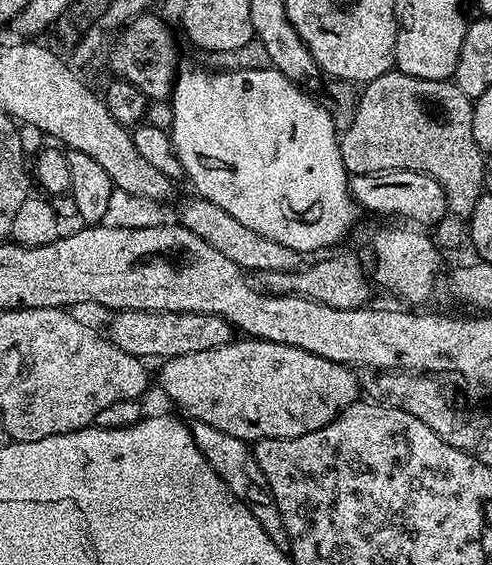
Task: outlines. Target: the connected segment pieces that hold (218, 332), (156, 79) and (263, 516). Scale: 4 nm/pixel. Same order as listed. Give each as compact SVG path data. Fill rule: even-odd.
M120 310L108 324L106 335L112 344L131 356L181 356L198 350L210 350L226 346L234 339L234 329L214 314L193 312L147 312L146 310Z
M145 14L135 16L129 24L124 25L115 37L110 48L112 68L117 77L142 90L149 101L167 101L172 94L172 85L176 82L176 74L181 67L180 52L176 49L176 36L168 29L169 21L163 15Z
M199 422L193 423L191 429L198 450L204 455L214 474L222 478L230 494L234 494L234 498L238 498L238 502L242 502L242 506L246 506L246 510L250 510L250 514L258 518L258 526L266 530L266 535L270 542L274 542L274 546L287 549L288 535L286 526L282 526L282 514L278 514L278 502L270 490L270 482L266 482L266 474L262 474L262 466L258 466L255 451L250 447L249 441L222 434L222 430L214 430L214 426Z

